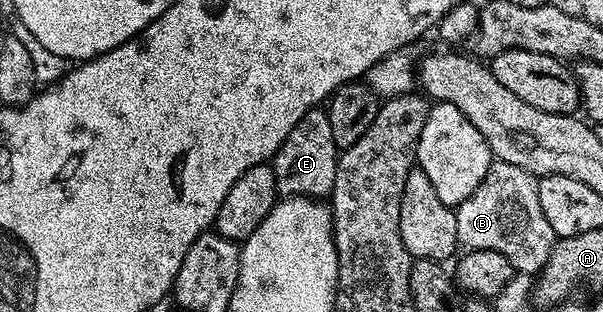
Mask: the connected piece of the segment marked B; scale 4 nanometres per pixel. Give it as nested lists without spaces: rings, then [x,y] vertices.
[[[491,160],[488,175],[484,175],[480,187],[476,187],[476,191],[472,191],[472,195],[468,195],[468,199],[464,199],[464,203],[460,203],[454,209],[459,246],[466,251],[472,249],[500,251],[500,255],[504,255],[504,259],[512,263],[515,271],[536,275],[544,267],[556,240],[552,223],[544,219],[544,210],[540,208],[538,183],[539,178],[533,177],[520,167],[512,167],[512,163]]]

